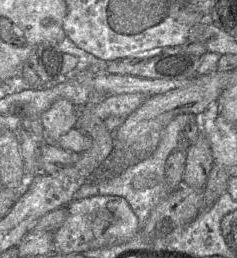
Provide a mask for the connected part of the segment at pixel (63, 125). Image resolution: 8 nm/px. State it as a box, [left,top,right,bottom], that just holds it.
[39,99,79,142]

